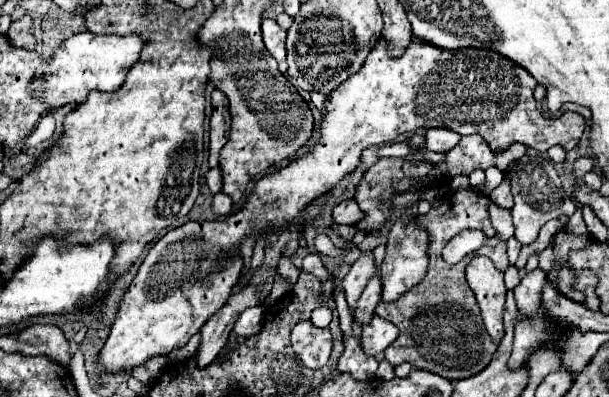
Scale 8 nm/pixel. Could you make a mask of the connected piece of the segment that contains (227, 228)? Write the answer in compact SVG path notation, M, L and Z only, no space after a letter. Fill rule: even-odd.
M381 38L361 70L331 92L319 146L277 174L261 178L247 204L233 216L215 222L187 222L157 240L123 296L97 364L109 374L121 374L149 358L167 356L171 350L185 346L207 318L227 302L231 288L237 284L243 270L237 252L245 236L273 228L267 238L267 244L273 244L301 208L359 166L361 150L367 146L389 144L419 128L447 128L461 136L479 134L491 150L505 150L509 144L521 142L537 152L547 152L555 144L569 152L583 134L583 116L565 112L559 118L545 118L535 106L535 86L535 78L523 66L491 48L439 50L413 38L403 56L391 58L387 42ZM221 254L231 260L227 266L213 268L211 262Z

